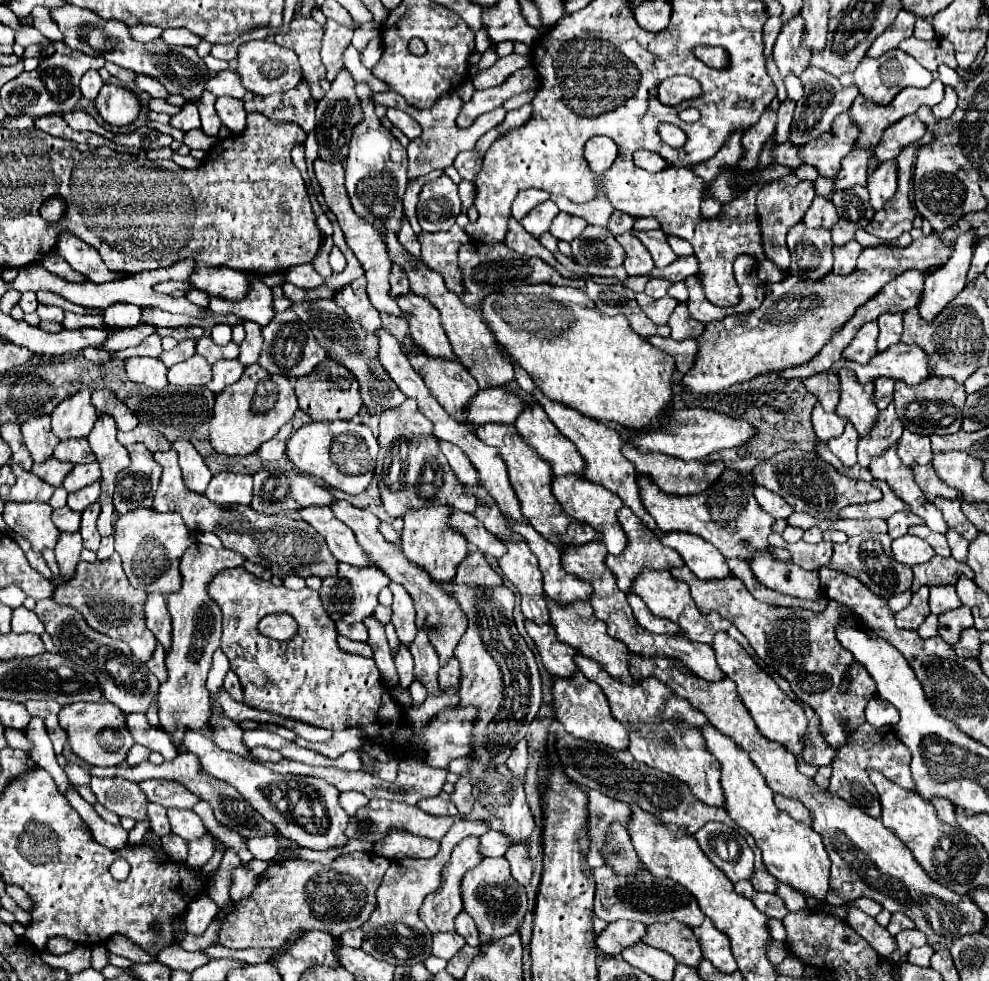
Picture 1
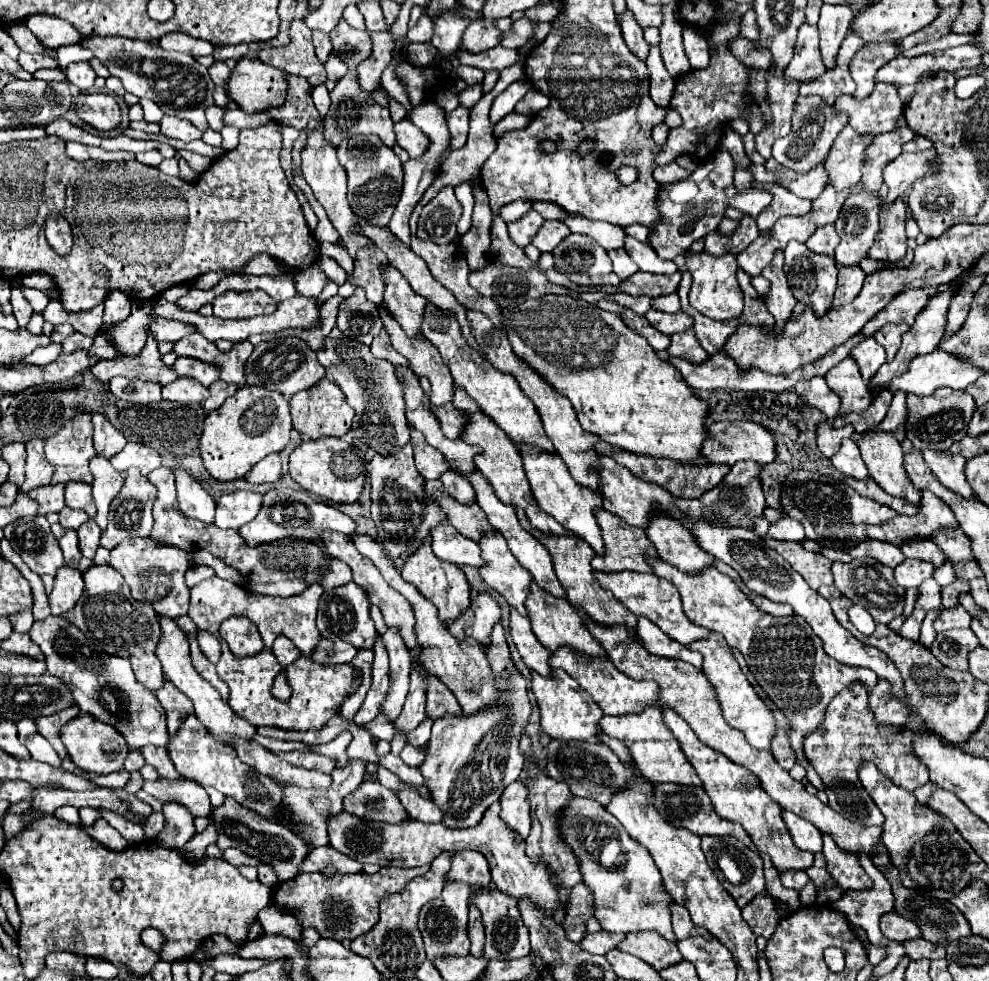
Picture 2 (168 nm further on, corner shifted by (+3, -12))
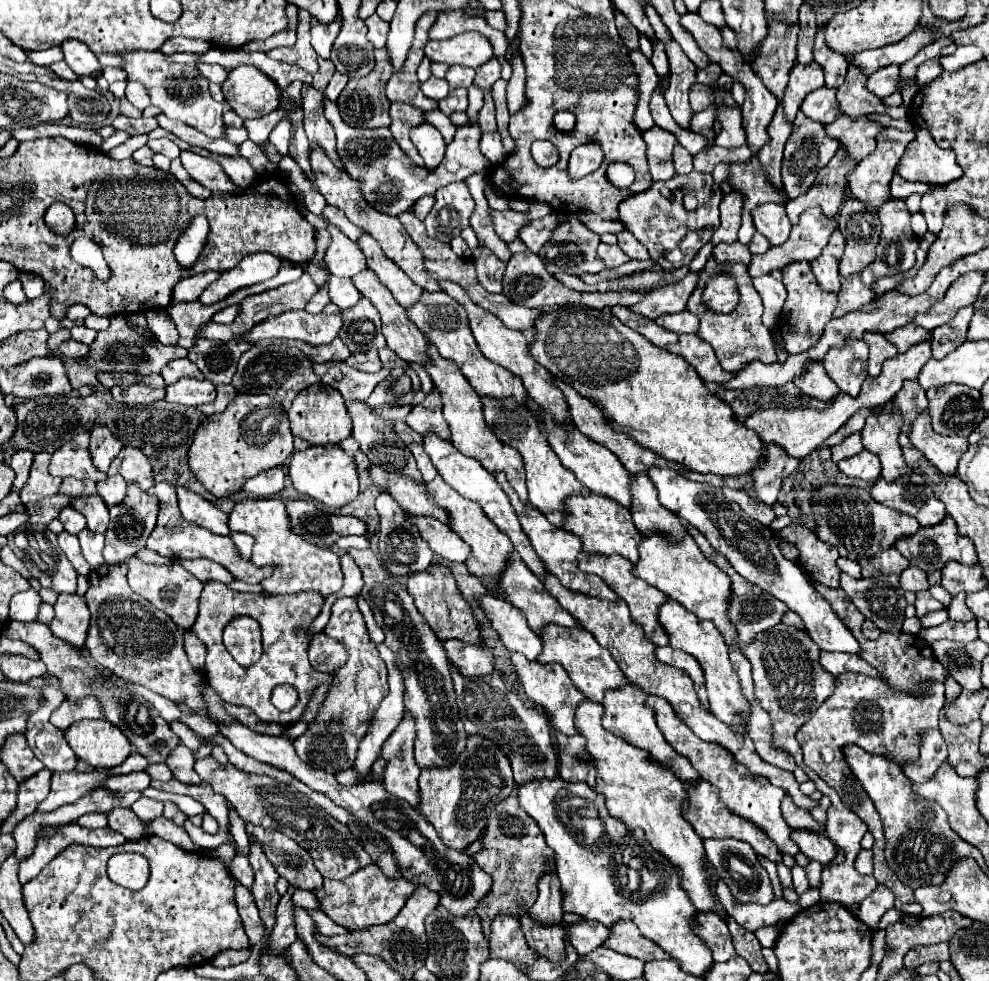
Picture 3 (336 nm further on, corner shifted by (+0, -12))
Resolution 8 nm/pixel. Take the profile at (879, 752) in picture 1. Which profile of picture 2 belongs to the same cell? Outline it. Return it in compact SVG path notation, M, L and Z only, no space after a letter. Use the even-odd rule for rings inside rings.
M860 682L844 688L844 692L830 702L824 724L804 740L804 752L826 784L828 806L862 826L882 826L880 810L858 780L858 768L862 762L872 760L880 772L908 792L914 792L928 782L928 768L912 756L912 732L906 728L878 726L868 710L868 692Z

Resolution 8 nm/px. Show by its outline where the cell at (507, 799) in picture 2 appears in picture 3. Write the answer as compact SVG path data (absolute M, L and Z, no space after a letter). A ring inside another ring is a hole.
M509 796L501 800L491 816L487 818L485 834L481 836L483 850L479 850L473 860L493 878L493 888L487 900L481 902L477 908L477 916L481 918L483 932L491 934L491 920L503 912L511 916L519 916L523 908L531 908L531 904L537 900L537 884L541 876L555 872L555 860L551 848L547 848L547 842L543 840L543 832L539 830L537 822L523 812L523 808L517 802L517 796Z

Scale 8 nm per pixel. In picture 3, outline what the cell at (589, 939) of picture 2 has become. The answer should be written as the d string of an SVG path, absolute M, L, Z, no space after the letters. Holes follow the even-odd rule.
M583 920L577 924L569 924L567 926L567 934L569 934L569 944L577 950L579 956L591 954L595 948L599 948L605 938L609 936L609 928L593 922L593 920Z

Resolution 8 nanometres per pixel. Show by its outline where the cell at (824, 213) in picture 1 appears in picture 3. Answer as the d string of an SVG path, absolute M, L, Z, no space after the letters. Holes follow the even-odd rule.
M839 230L831 234L829 244L823 248L821 256L811 262L811 270L817 278L817 284L827 290L827 292L839 292L841 282L839 282L839 260L845 250L845 238L841 236Z

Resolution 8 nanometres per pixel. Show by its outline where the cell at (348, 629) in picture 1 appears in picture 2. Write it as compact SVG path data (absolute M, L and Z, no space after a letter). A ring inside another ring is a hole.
M322 640L314 652L314 658L320 664L344 664L352 662L358 648L352 648L346 640Z

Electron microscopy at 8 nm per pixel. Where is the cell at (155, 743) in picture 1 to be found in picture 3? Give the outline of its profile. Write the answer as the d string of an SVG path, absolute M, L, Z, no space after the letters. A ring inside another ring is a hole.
M179 744L179 746L169 754L169 758L167 758L167 766L171 768L173 776L175 776L179 782L185 782L185 784L199 784L199 782L203 782L203 780L199 778L199 774L195 772L193 764L195 764L193 752L191 752L187 746L183 746L183 744Z

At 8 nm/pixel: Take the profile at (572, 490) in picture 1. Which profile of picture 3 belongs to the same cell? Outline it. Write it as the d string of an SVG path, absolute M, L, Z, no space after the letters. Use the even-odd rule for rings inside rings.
M481 396L481 404L483 404L483 416L485 422L491 430L495 430L495 436L519 450L523 464L525 464L525 472L527 472L527 490L529 490L529 504L535 506L537 510L543 512L543 516L551 522L557 524L559 528L563 526L563 500L571 494L591 494L589 488L583 488L583 484L579 484L575 480L575 474L567 468L563 468L563 464L559 462L559 458L555 456L555 452L551 450L551 446L547 444L547 438L539 432L539 422L537 418L523 406L523 404L515 404L515 400L511 400L507 396L507 400L487 400L487 396Z

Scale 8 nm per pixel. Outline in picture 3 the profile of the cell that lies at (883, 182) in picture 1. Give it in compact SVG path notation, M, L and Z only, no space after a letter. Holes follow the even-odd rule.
M915 128L915 140L907 146L897 172L909 182L947 184L961 176L963 168L955 164L955 152L941 150L927 128Z

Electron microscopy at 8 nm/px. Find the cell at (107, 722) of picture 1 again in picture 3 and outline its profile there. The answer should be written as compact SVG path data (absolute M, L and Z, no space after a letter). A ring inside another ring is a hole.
M79 720L65 732L65 738L77 758L93 768L119 766L133 752L123 732L107 720Z

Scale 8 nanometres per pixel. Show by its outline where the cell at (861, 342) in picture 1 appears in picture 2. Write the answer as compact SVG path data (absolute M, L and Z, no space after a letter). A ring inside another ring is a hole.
M864 338L852 352L850 356L856 360L862 378L868 382L878 368L886 362L886 352L884 348L874 340L874 338Z

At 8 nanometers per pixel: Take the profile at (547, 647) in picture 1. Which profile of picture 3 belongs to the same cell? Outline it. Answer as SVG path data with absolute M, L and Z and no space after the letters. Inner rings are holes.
M491 594L481 596L479 606L507 650L521 652L527 656L527 660L537 658L537 654L543 648L541 638L535 632L531 632L531 628L527 628L523 612Z

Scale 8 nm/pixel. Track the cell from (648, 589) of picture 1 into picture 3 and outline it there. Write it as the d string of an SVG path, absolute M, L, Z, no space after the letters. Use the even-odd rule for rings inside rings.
M581 552L579 554L579 568L587 574L595 574L599 576L619 598L623 598L629 606L629 612L631 612L631 620L635 624L639 624L643 628L643 634L655 644L655 646L667 646L667 634L663 632L663 628L659 626L659 620L657 620L657 612L659 612L659 604L663 604L663 600L667 600L667 596L663 592L659 592L655 586L635 578L631 574L631 568L633 564L619 556L619 554L611 554L611 556L603 556L603 554L589 554L589 552Z

